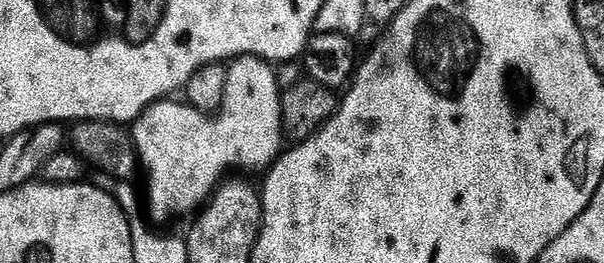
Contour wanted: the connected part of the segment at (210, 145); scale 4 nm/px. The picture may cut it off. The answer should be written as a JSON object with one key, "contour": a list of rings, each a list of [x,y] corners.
{"contour":[[[239,56],[229,65],[224,102],[217,112],[201,112],[176,101],[167,98],[151,104],[132,125],[134,148],[144,176],[146,172],[150,212],[158,220],[177,212],[197,213],[229,168],[261,173],[284,148],[282,92],[274,68],[259,56]]]}

